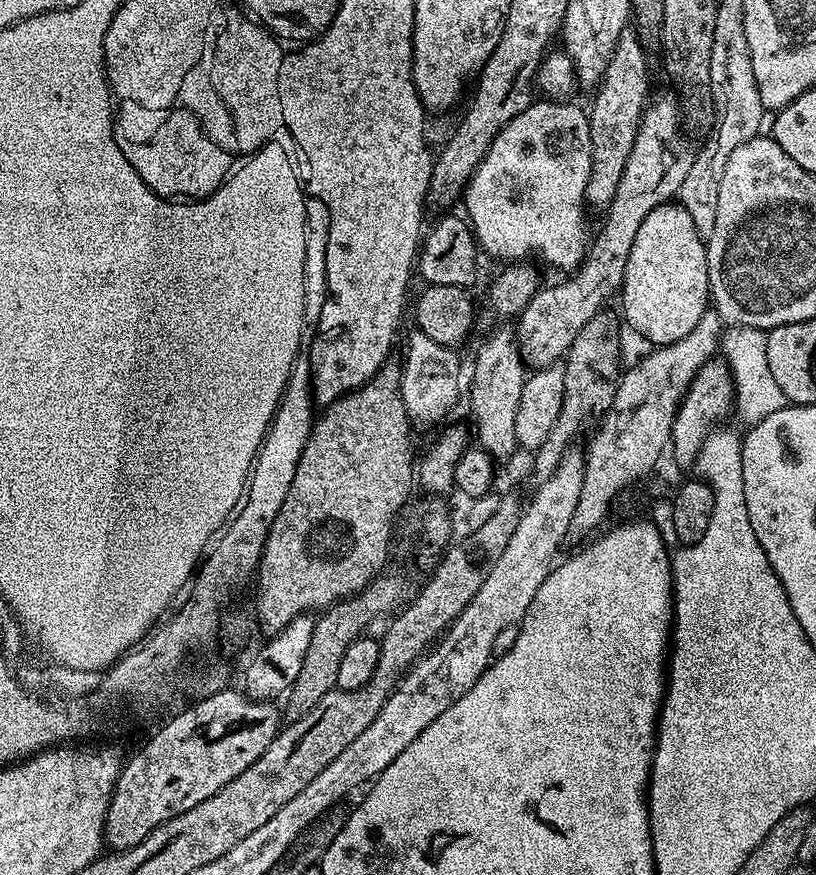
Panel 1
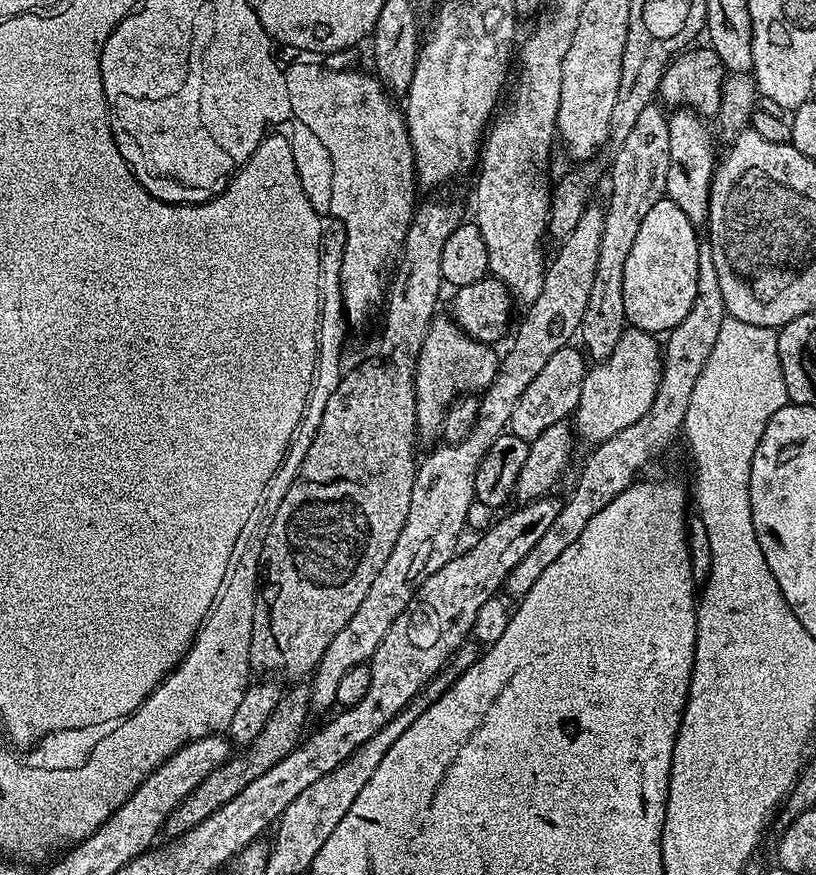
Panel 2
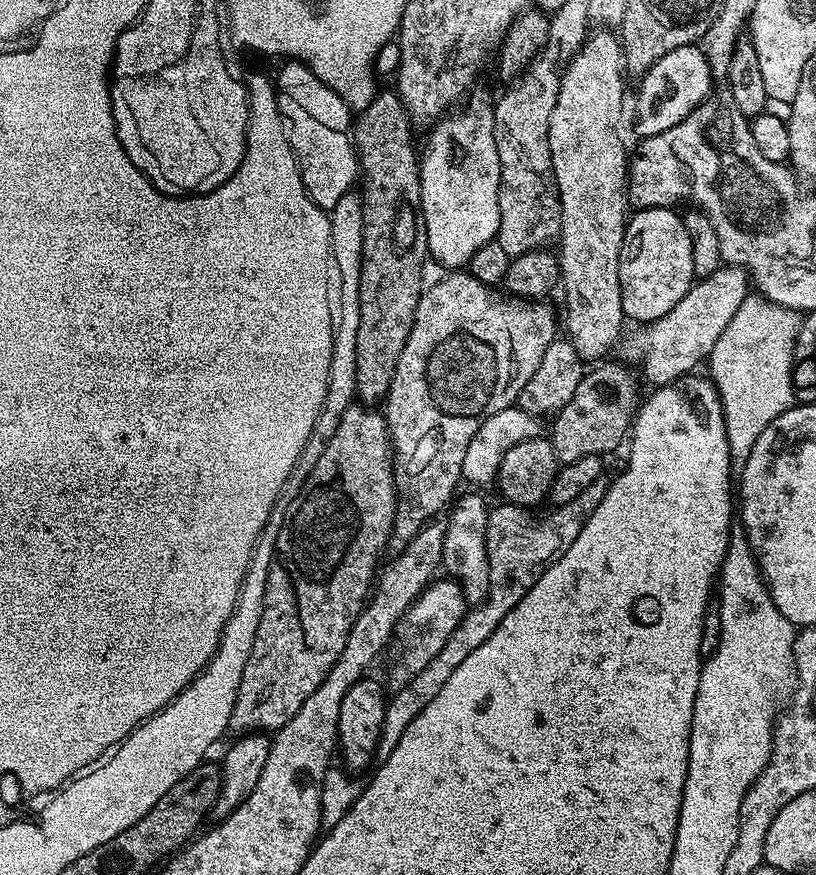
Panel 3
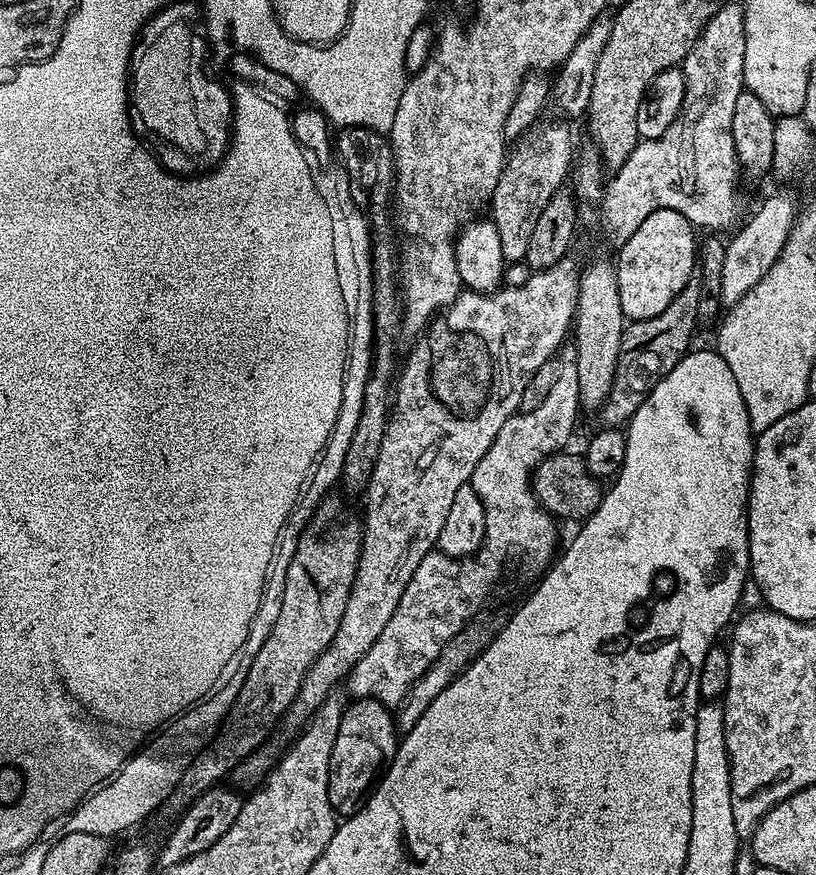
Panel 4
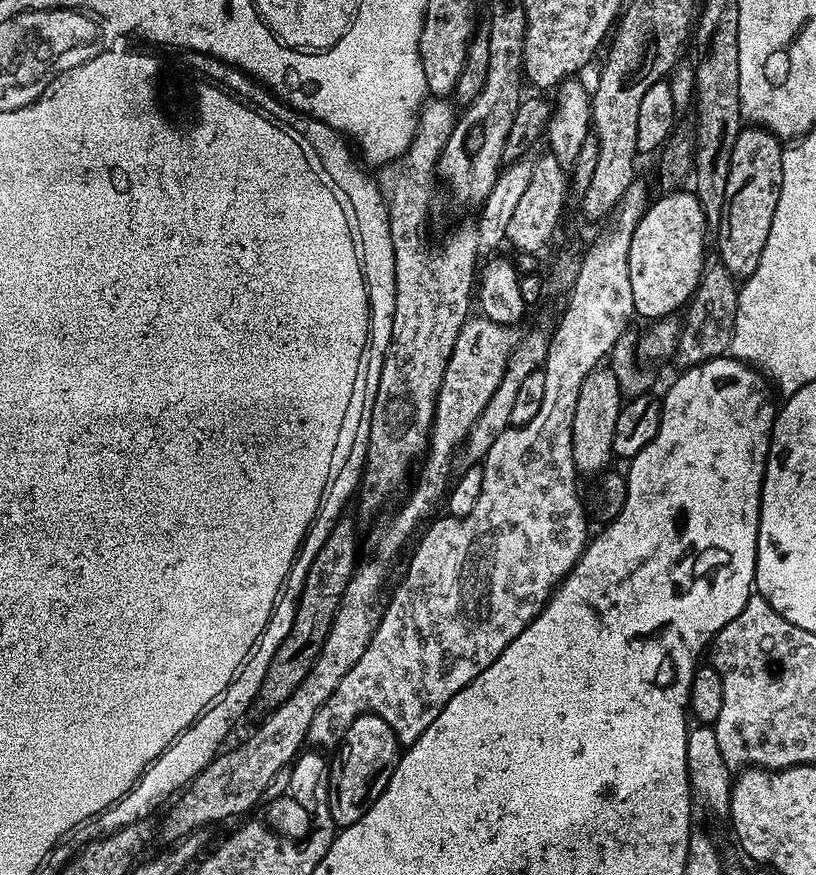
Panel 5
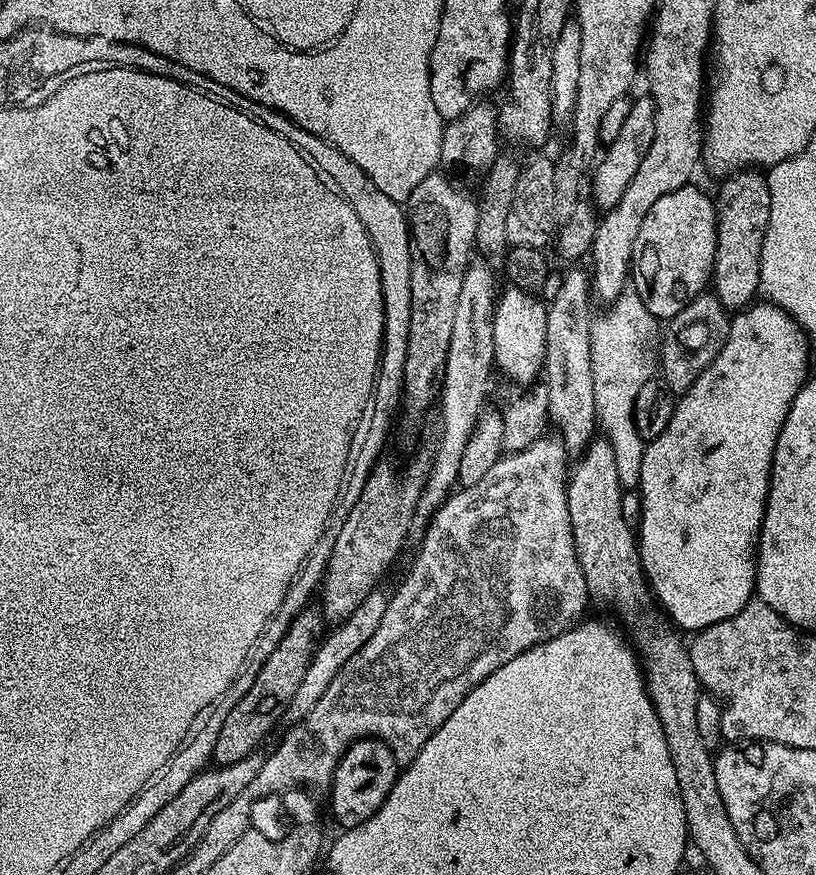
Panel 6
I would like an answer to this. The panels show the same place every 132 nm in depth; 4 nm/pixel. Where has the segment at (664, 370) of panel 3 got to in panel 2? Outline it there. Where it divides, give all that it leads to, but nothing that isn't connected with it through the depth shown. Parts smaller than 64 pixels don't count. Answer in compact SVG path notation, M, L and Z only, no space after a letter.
M625 327L618 346L605 360L593 363L584 373L582 394L574 413L574 432L589 446L597 446L638 421L651 408L663 374L662 344L653 333Z

